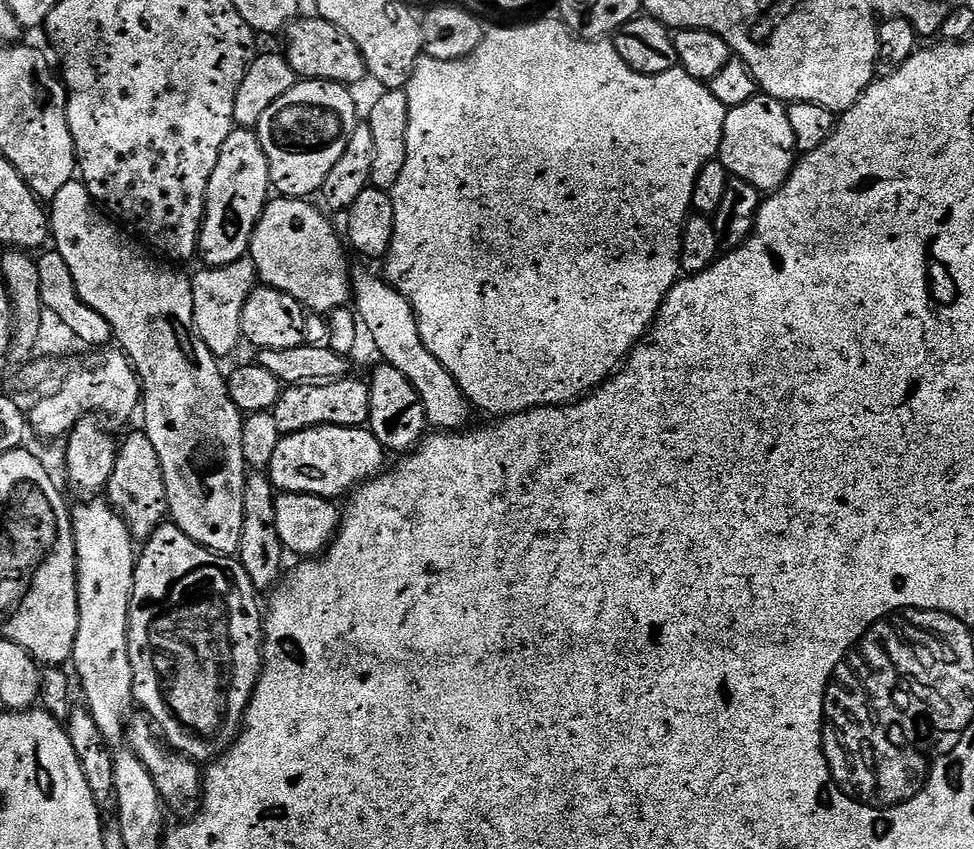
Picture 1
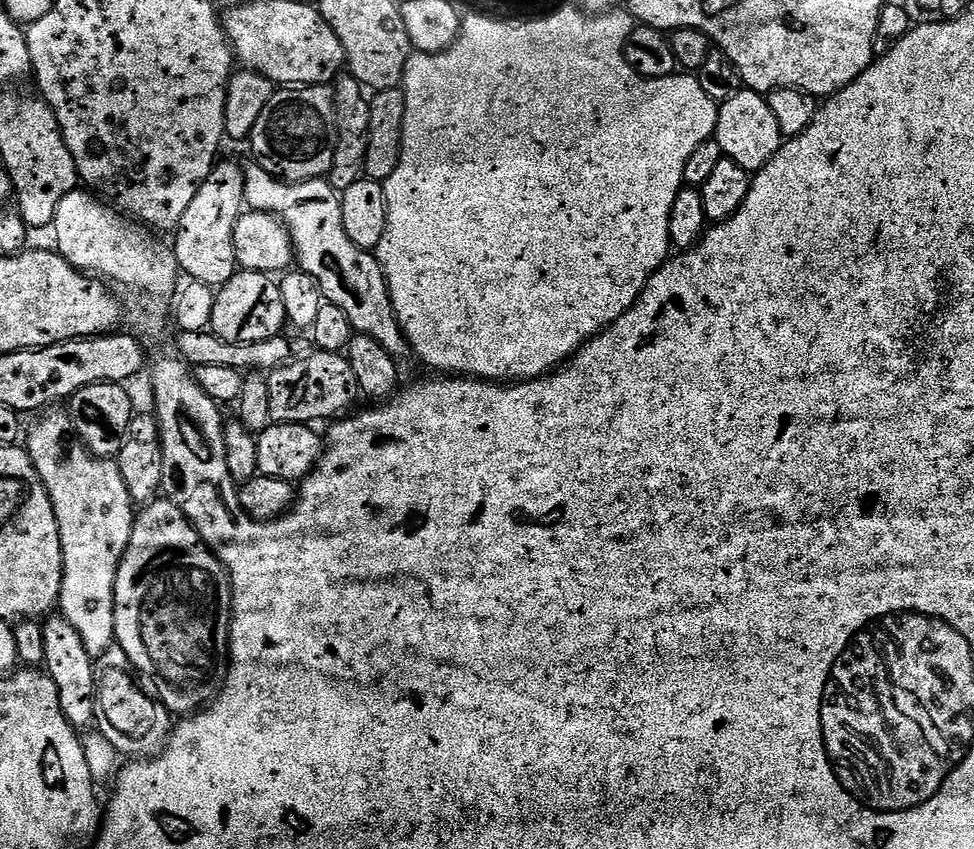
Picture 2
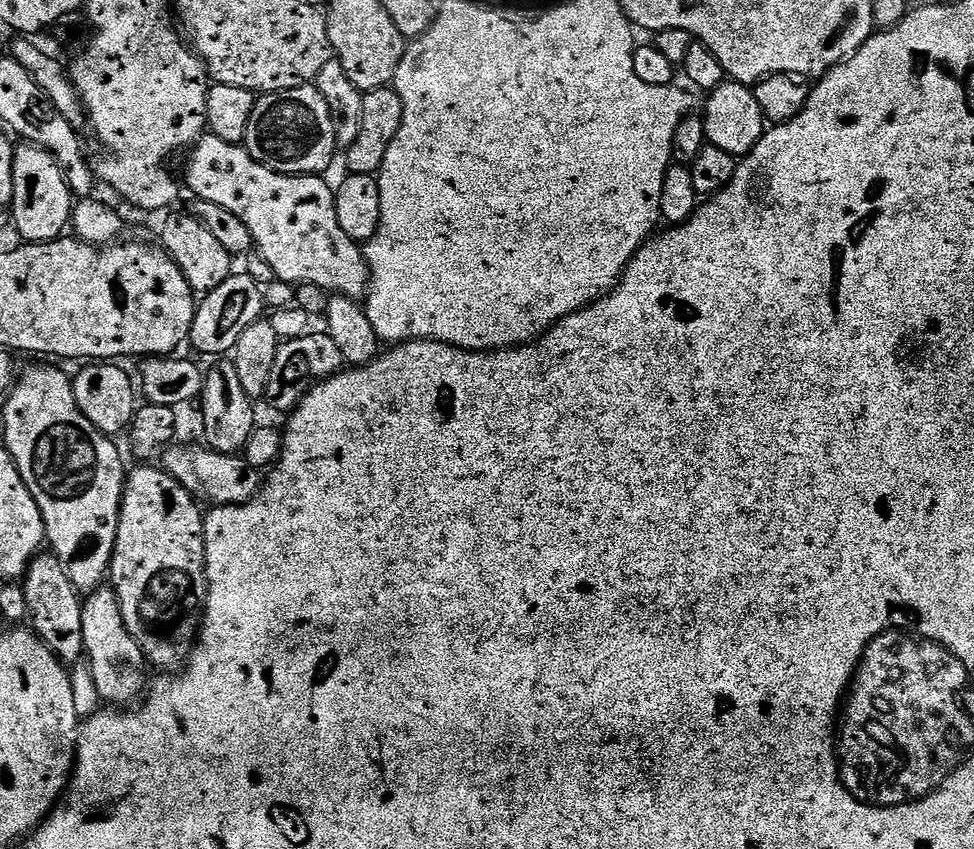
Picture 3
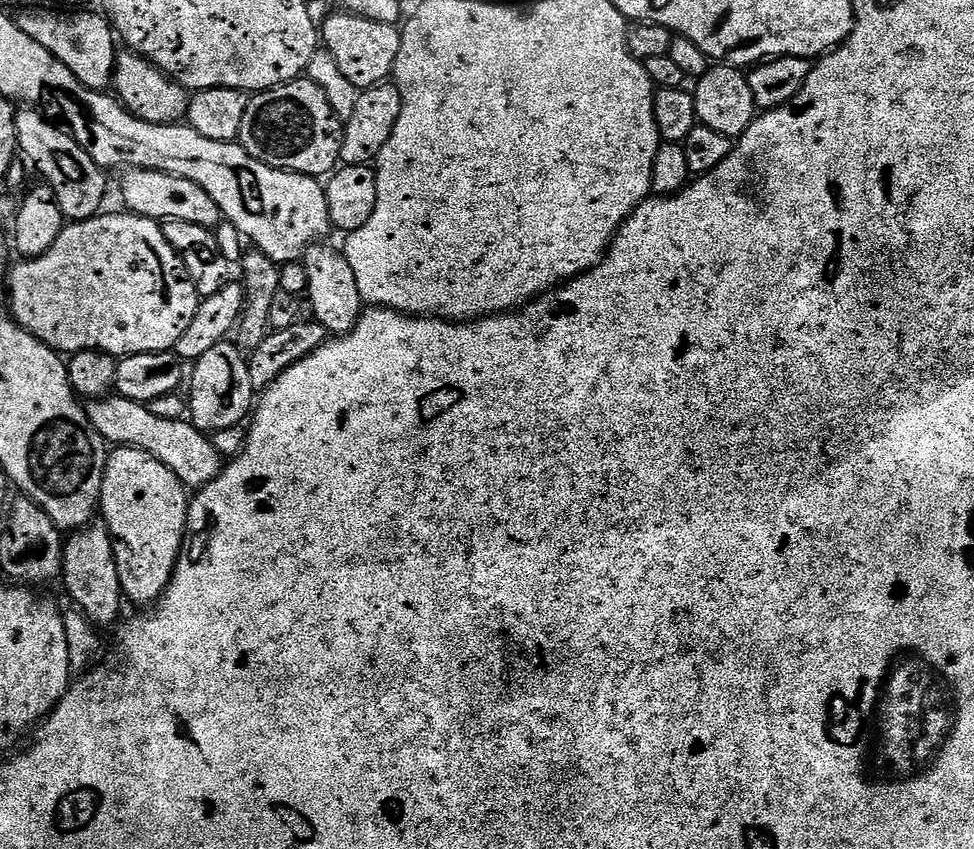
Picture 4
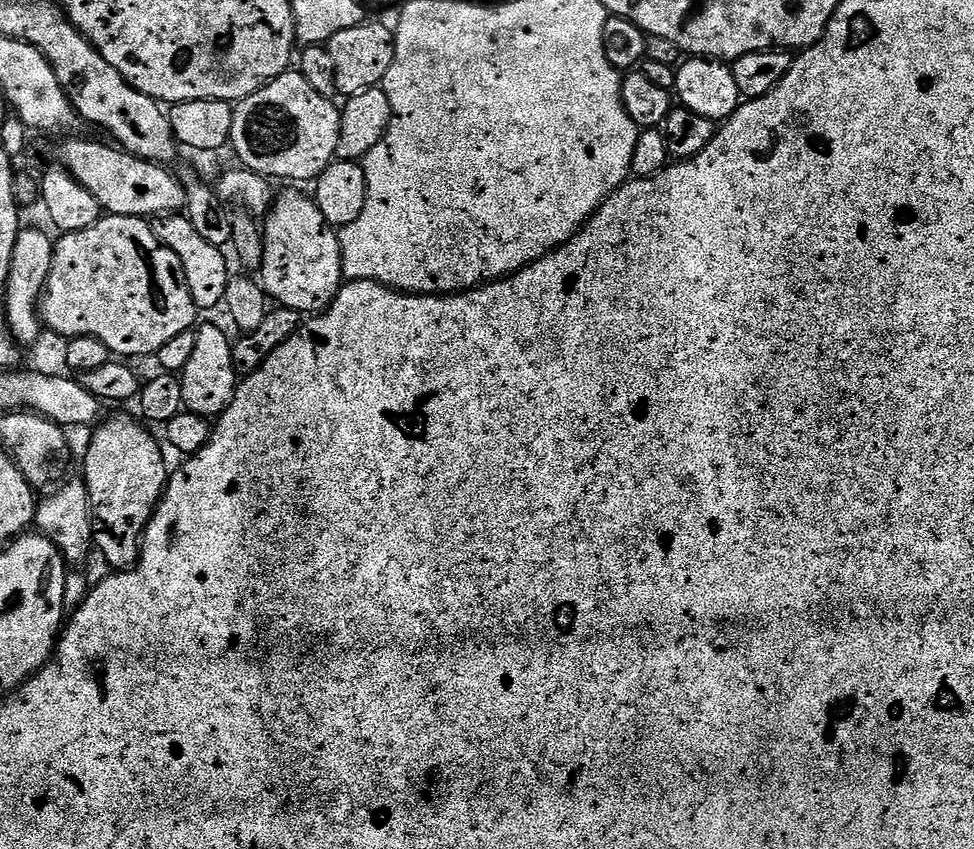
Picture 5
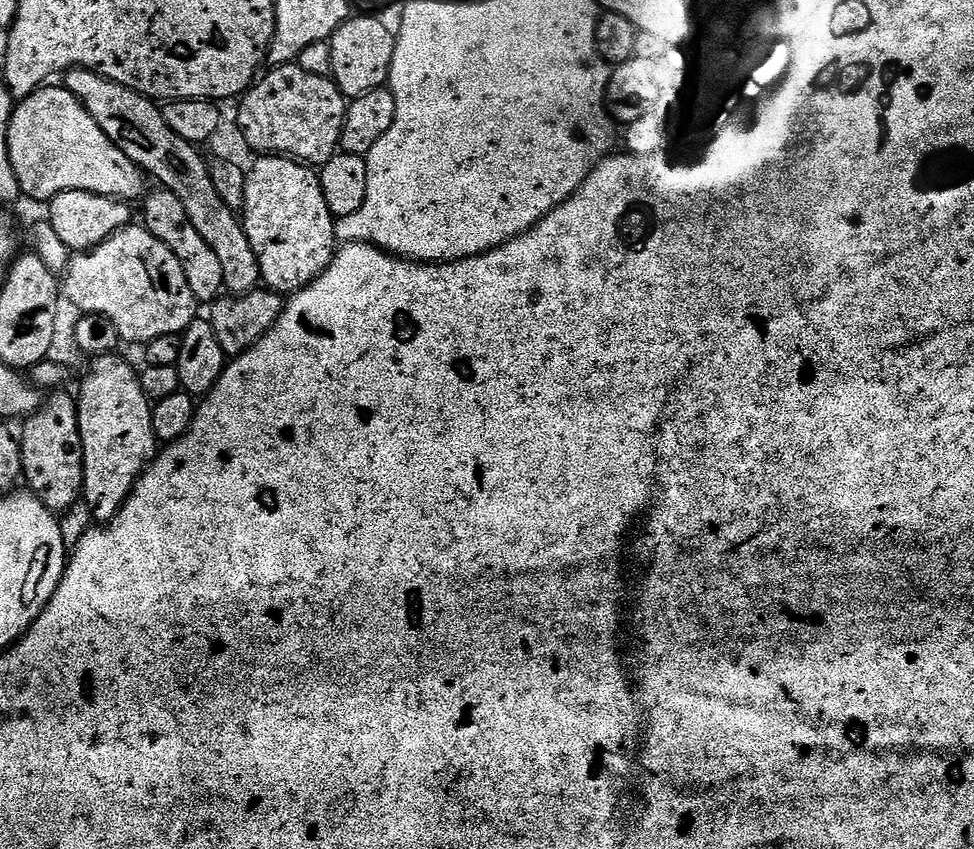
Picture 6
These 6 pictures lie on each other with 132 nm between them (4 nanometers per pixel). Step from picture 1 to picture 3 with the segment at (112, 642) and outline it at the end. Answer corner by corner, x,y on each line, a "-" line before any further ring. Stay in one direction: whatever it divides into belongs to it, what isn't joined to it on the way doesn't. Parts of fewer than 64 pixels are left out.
28,368
21,376
19,373
3,404
3,447
7,448
18,474
22,474
26,490
30,490
30,494
34,494
34,502
38,502
50,550
58,562
62,562
62,570
66,570
77,593
87,594
105,583
118,534
126,467
116,449
117,441
98,431
80,413
69,373
64,373
60,368

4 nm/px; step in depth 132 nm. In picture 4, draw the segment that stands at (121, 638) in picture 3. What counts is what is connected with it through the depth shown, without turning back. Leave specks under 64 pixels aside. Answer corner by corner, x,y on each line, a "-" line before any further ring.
100,522
75,529
69,536
72,537
69,540
67,537
62,544
64,548
62,585
64,584
65,590
68,591
69,598
76,603
73,605
83,612
85,618
92,621
93,625
112,623
115,625
121,619
122,593
112,553
112,537

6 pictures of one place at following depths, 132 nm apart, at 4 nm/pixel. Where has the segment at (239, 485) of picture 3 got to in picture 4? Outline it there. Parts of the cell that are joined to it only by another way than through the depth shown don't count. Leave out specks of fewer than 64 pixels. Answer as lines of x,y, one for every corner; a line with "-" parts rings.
109,394
87,405
88,421
93,430
109,445
137,448
162,462
189,489
199,490
220,473
222,456
216,452
211,439
198,431
191,422
181,418
157,418
143,403
117,394

